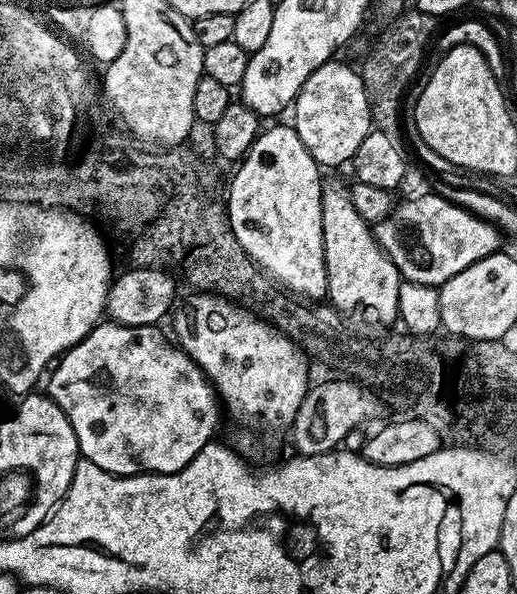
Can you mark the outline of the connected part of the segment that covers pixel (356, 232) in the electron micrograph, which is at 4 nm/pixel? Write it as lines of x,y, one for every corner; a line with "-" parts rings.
325,181
322,186
322,193
320,196
322,200
322,236
324,237
324,259
326,260
326,276
330,279
328,283
328,297
327,301
344,316
349,314
365,314
368,318
373,318
376,322
393,322
395,323
398,318
398,288
401,284
400,273
396,265
390,260
390,256
384,254
383,248
376,243
376,235
373,227
362,217
358,212
358,208
354,208
352,203
352,196
347,185
343,186
340,182

